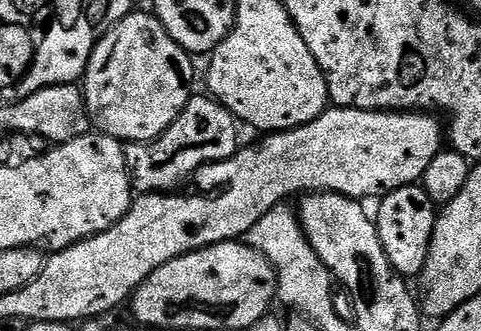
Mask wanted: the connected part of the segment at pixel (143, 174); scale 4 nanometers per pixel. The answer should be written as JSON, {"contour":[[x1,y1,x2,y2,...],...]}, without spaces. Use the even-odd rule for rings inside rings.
{"contour":[[196,93,185,104,177,120,153,142,137,142,126,147,127,164,136,191,145,194,175,192,183,181,190,179,211,162,224,162,241,148,240,123,231,111,206,93]]}

